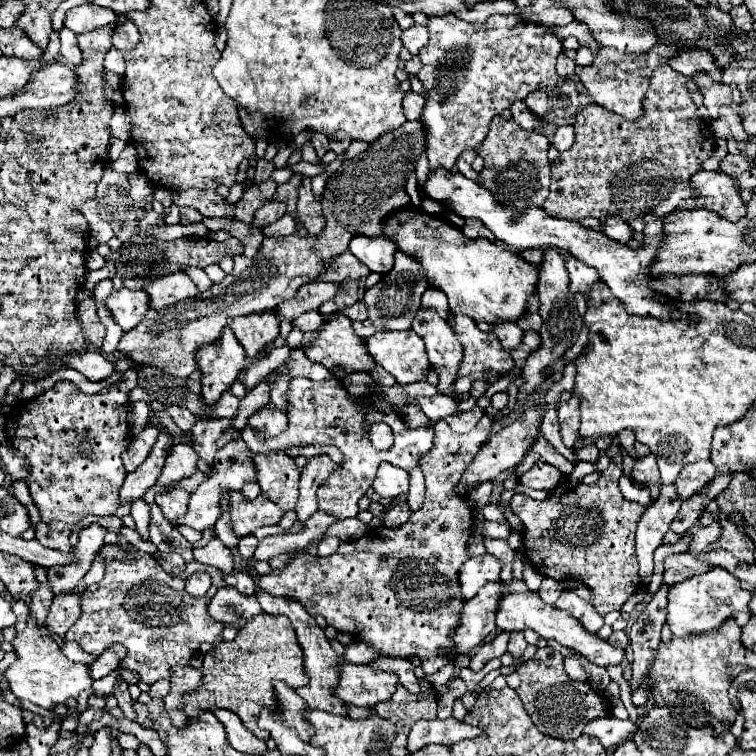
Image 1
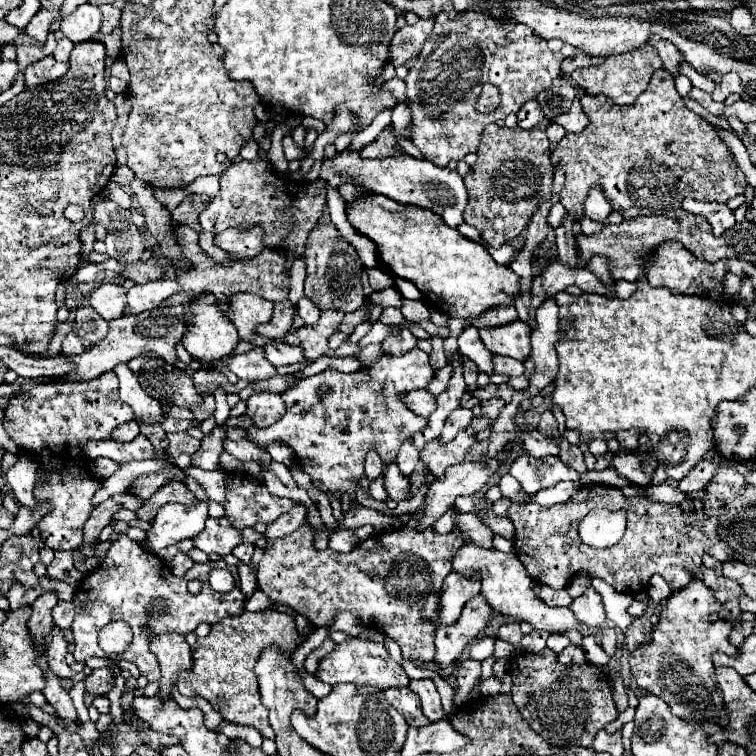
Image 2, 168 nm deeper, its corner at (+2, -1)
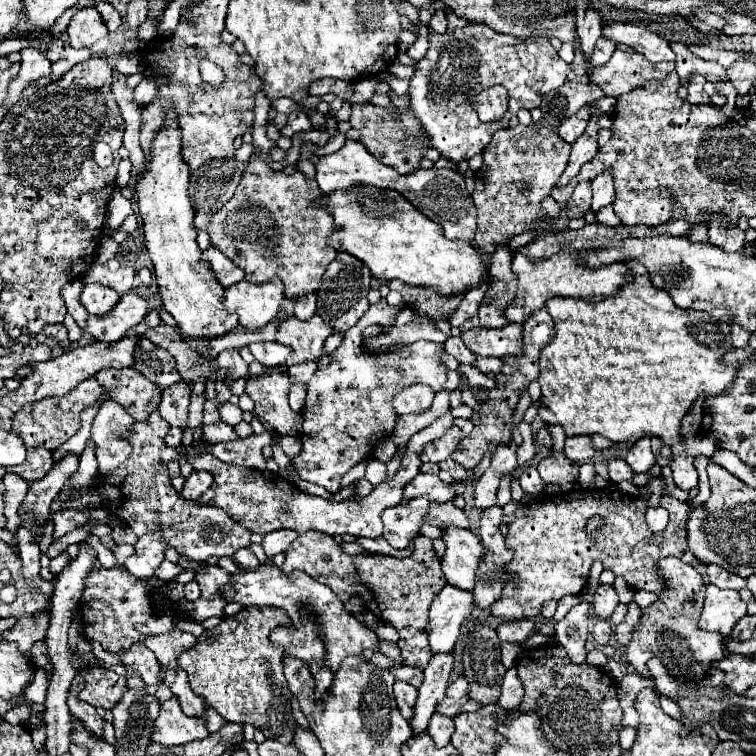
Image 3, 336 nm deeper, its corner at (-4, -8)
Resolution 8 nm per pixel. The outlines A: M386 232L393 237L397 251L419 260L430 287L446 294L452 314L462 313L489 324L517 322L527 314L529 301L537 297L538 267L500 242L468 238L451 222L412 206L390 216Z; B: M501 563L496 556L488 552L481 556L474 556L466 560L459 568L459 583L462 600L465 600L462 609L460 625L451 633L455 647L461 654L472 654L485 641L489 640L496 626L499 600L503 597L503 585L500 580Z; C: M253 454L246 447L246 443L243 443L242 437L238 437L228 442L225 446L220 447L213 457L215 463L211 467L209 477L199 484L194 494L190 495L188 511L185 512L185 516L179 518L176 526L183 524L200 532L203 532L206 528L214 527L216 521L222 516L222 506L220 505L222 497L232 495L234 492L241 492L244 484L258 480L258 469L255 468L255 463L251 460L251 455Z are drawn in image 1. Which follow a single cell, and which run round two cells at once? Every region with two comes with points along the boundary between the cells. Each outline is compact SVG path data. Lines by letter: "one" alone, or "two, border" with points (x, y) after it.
A: one
B: two, border (499, 580), (495, 579), (487, 582), (465, 601)
C: one

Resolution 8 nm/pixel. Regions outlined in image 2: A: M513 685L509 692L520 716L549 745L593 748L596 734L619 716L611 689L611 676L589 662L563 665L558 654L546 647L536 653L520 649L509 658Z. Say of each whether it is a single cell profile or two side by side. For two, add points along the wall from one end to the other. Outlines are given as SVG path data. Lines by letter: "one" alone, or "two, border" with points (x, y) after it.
A: one

